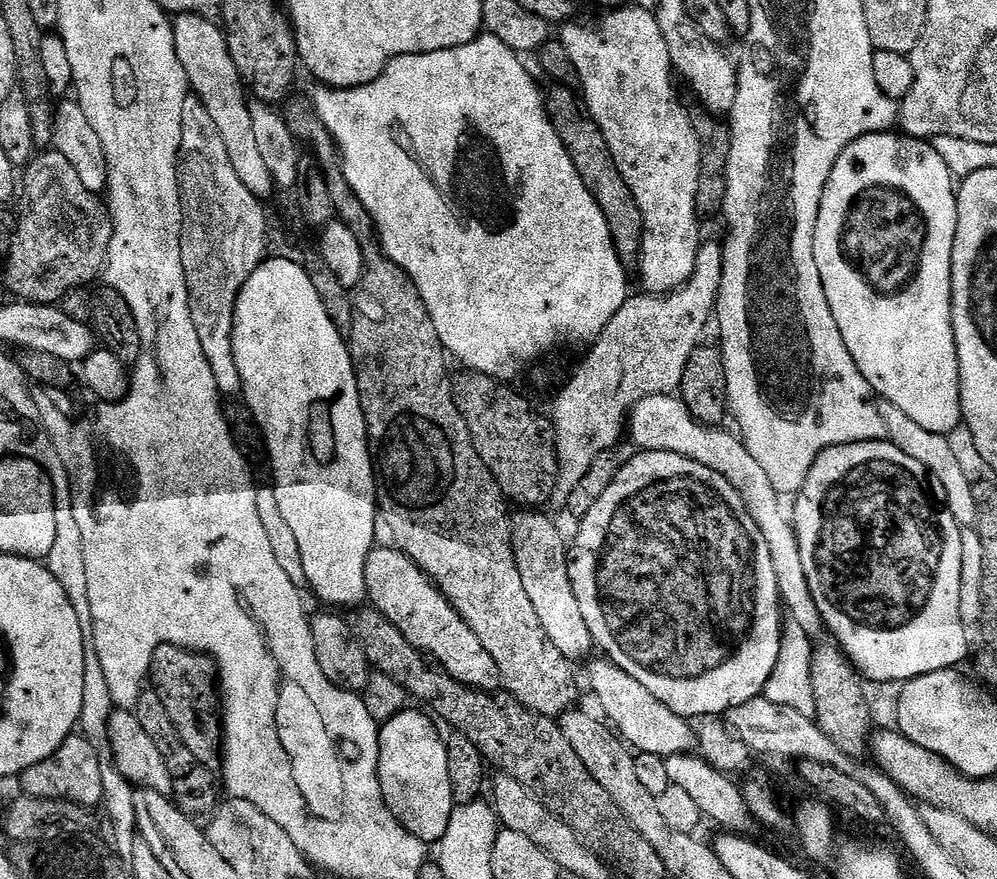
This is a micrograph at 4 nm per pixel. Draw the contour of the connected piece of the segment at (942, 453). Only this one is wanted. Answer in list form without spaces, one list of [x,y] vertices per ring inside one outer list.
[[[880,400],[878,407],[882,422],[886,422],[890,443],[898,446],[898,450],[902,450],[902,454],[910,454],[910,458],[922,462],[922,466],[928,471],[931,479],[935,483],[936,480],[940,483],[940,488],[944,491],[945,498],[948,499],[946,510],[950,514],[954,514],[957,524],[961,526],[975,525],[978,496],[976,500],[975,494],[972,493],[973,481],[968,480],[966,474],[962,474],[962,466],[958,466],[958,461],[955,460],[954,453],[950,450],[947,435],[922,430],[922,426],[918,426],[918,422],[914,422],[910,418],[910,414],[902,414],[902,410],[898,410],[898,406],[894,406],[889,400]]]

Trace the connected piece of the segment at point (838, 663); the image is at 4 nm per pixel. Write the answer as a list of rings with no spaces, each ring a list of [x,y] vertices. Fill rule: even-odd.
[[[819,643],[812,652],[810,674],[814,691],[814,719],[822,732],[843,753],[852,759],[862,760],[869,755],[873,731],[868,698],[851,661],[835,643],[827,643]]]

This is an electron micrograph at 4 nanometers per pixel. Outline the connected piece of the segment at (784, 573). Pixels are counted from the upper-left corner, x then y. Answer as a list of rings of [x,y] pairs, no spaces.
[[[672,394],[648,396],[632,407],[626,420],[626,428],[632,431],[632,440],[637,449],[645,452],[673,452],[682,454],[682,458],[690,458],[694,462],[702,462],[710,470],[722,474],[734,490],[746,502],[746,510],[750,510],[750,518],[762,530],[762,538],[766,538],[766,546],[770,546],[770,562],[774,562],[774,578],[778,578],[778,590],[783,607],[790,613],[790,618],[802,626],[810,634],[821,631],[822,621],[818,606],[810,594],[810,582],[806,582],[806,570],[802,566],[802,554],[796,537],[796,526],[791,515],[784,513],[782,497],[774,490],[774,482],[770,482],[758,466],[754,454],[744,445],[743,439],[735,431],[723,432],[724,428],[708,427],[700,424],[691,416],[690,410],[680,398]]]

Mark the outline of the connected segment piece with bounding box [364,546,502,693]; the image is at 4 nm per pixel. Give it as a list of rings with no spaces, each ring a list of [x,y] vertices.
[[[395,546],[380,547],[373,547],[365,560],[367,603],[383,614],[417,652],[427,654],[458,682],[481,692],[495,693],[502,684],[500,671],[486,646],[478,642],[478,634],[466,626],[451,602],[405,552]]]

